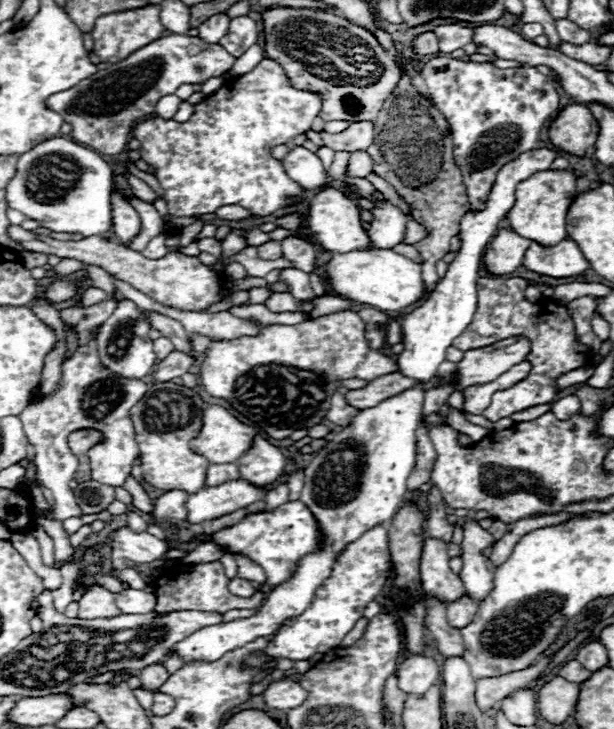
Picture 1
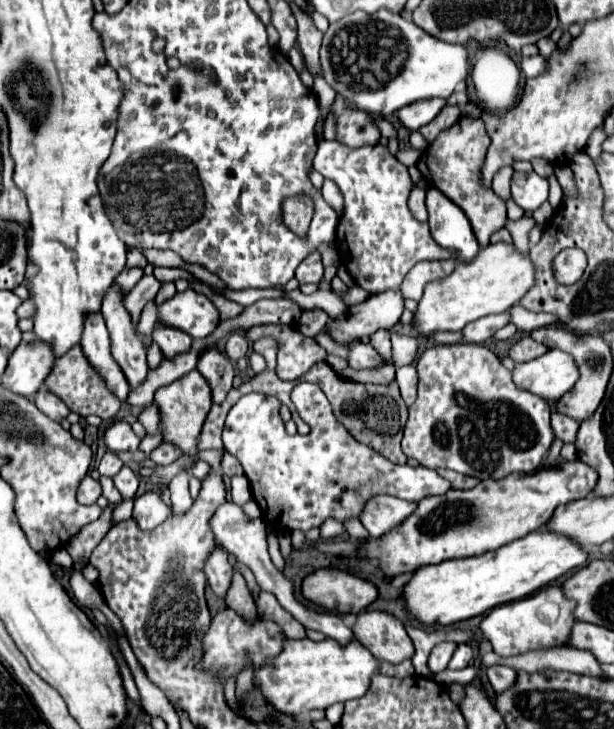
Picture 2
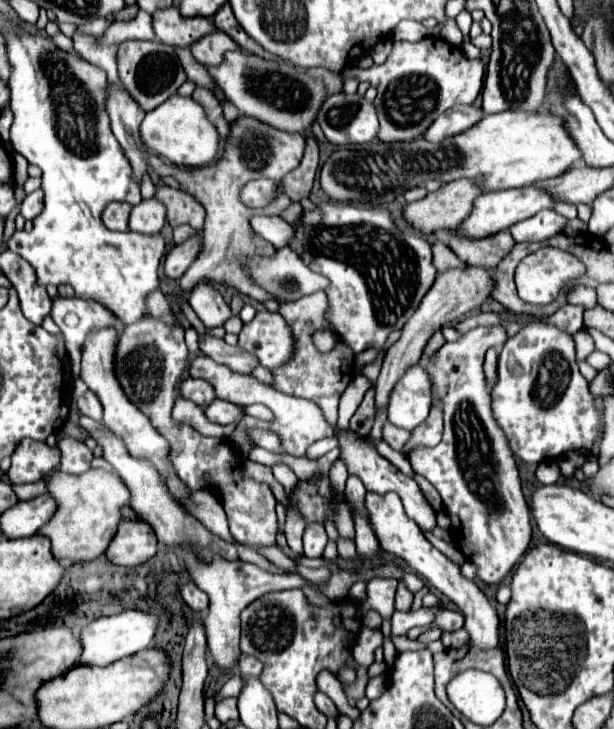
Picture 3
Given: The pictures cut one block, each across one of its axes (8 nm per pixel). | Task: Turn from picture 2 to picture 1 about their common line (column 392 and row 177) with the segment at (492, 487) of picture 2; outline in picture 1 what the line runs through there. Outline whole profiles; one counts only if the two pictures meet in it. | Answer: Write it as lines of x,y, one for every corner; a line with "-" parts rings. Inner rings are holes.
548,170
548,172
536,172
536,176
530,176
524,180
524,184
518,184
516,188
516,204
512,212
508,212
510,228
530,238
542,246
554,246
566,238
566,214
570,208
572,198
578,194
576,190
576,174
570,170

